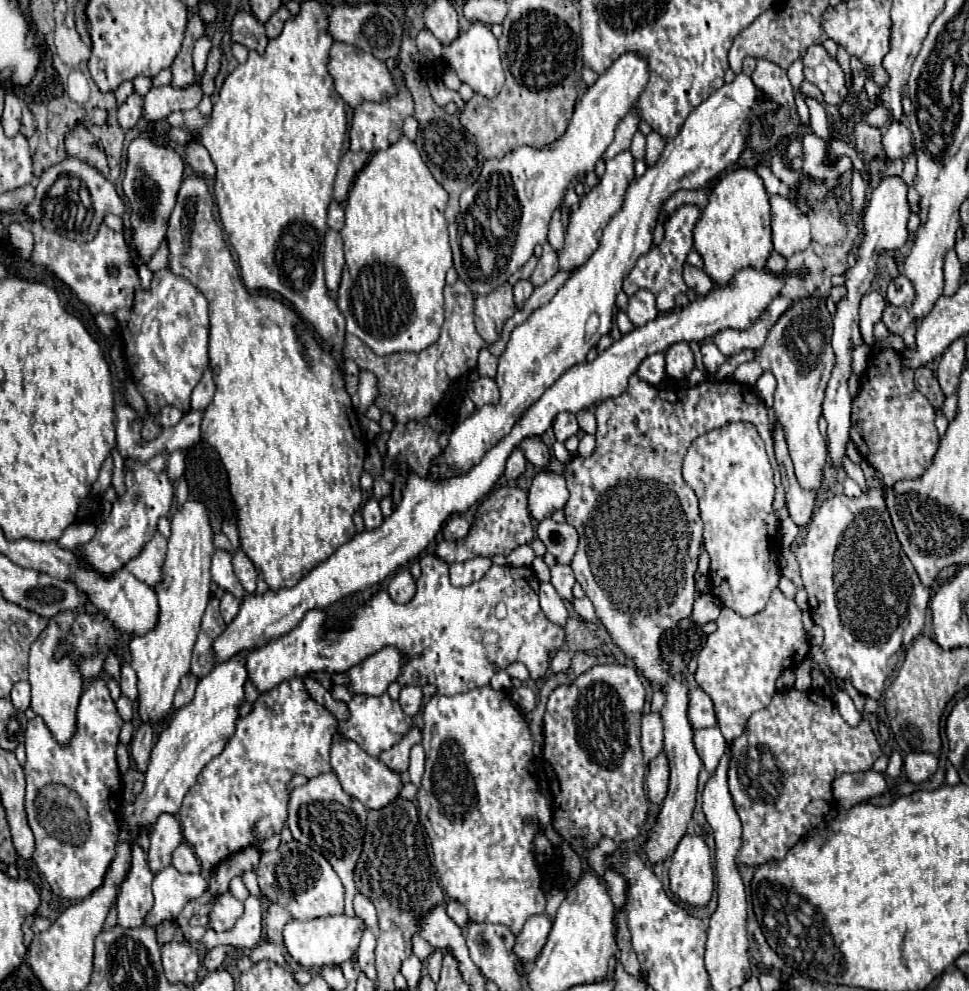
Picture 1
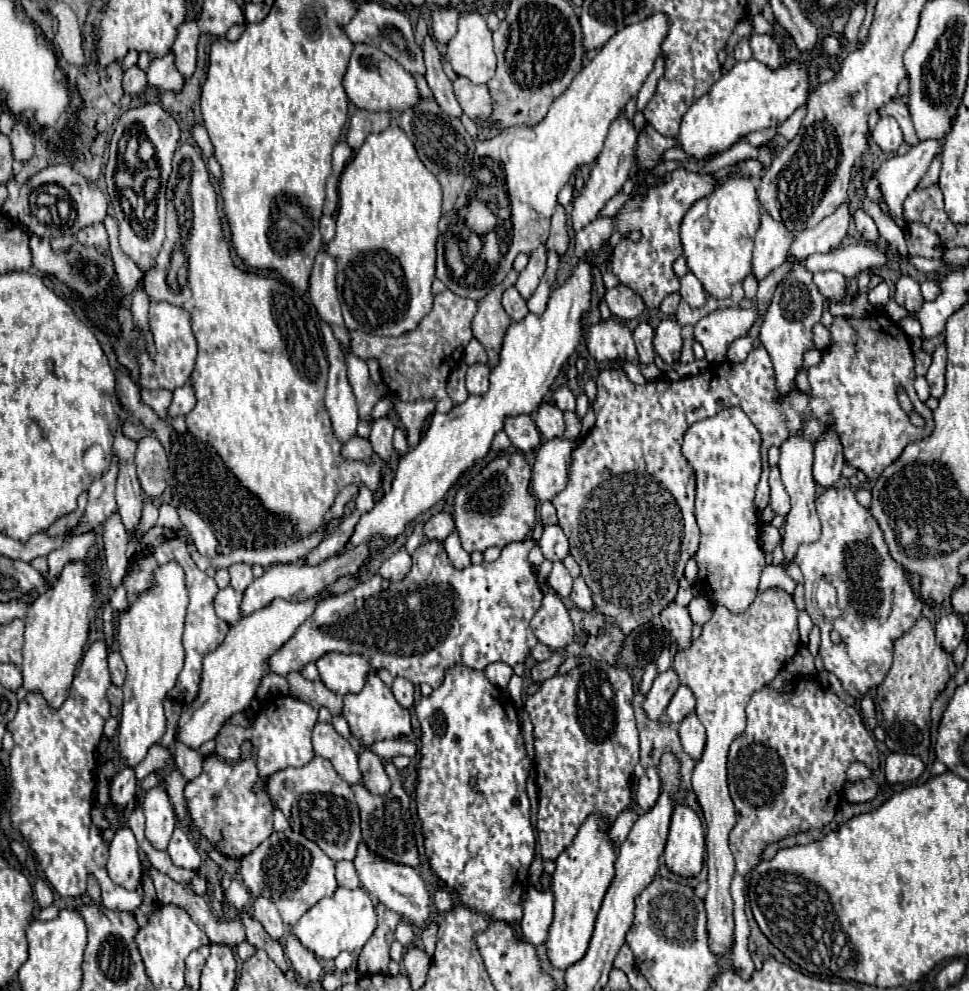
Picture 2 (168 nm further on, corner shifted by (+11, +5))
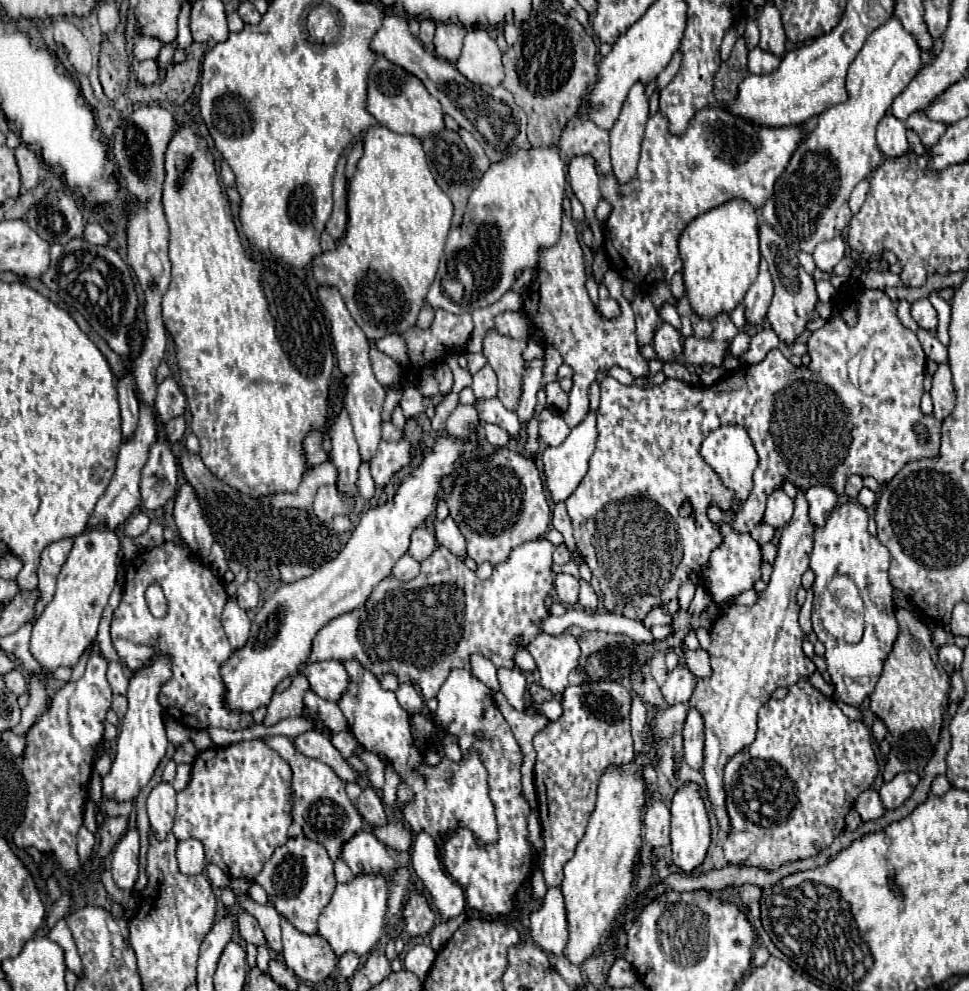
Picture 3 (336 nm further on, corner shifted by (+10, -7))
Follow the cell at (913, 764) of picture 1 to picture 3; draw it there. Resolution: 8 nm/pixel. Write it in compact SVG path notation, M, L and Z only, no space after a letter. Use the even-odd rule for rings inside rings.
M901 772L891 782L883 784L879 794L881 794L881 802L885 810L899 808L913 794L913 788L917 786L917 782L919 782L917 772Z

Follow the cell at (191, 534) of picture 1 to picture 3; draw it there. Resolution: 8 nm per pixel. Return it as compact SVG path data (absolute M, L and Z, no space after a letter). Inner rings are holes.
M157 654L153 658L153 664L135 672L135 676L129 682L129 708L123 718L119 736L117 736L117 748L115 748L115 758L111 762L111 770L107 776L103 776L103 796L113 798L117 802L127 802L135 800L139 790L147 786L151 780L157 764L165 756L167 750L167 736L165 736L165 726L161 718L161 704L159 704L159 688L169 680L169 658Z

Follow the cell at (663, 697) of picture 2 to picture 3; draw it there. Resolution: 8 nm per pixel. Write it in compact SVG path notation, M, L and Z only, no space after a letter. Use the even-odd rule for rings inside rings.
M677 666L669 674L669 678L661 686L661 690L663 690L663 696L665 696L667 704L673 706L677 702L687 704L689 698L693 696L695 686L697 686L697 676L687 666Z

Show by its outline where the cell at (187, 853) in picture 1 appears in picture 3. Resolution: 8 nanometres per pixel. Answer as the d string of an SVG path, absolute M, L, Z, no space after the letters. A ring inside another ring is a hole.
M181 840L177 846L177 862L183 874L201 874L205 870L205 850L199 840Z

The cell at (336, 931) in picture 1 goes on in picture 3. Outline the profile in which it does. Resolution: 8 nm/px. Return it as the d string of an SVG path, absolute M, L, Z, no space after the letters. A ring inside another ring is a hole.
M363 872L347 884L337 884L331 902L319 916L319 934L333 946L337 956L343 956L349 950L359 956L371 952L383 936L383 928L387 924L387 896L387 880L371 872Z

